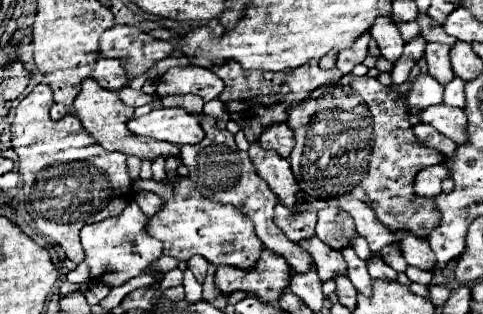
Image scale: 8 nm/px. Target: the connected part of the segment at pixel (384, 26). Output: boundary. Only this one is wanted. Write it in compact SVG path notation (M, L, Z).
M378 17L376 23L370 29L370 35L376 39L380 47L380 55L394 63L394 59L400 59L404 51L404 39L398 31L398 27L388 17Z

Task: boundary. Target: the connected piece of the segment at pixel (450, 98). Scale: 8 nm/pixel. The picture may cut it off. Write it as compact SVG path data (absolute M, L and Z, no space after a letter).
M454 77L454 81L450 81L444 89L444 103L450 107L464 107L466 97L464 97L464 81Z

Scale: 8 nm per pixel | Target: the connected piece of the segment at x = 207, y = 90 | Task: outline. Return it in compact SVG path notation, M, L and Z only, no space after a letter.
M172 67L160 77L158 83L158 95L182 95L182 93L194 93L200 95L204 101L216 99L224 89L224 81L216 77L210 69L204 67Z

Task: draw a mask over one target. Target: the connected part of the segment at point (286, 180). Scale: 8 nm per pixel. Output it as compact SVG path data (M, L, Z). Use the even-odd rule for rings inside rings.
M258 143L250 145L248 155L256 167L256 173L270 185L280 203L290 211L298 211L296 193L300 191L300 187L292 175L290 163L280 155L276 155L274 151L264 151Z

